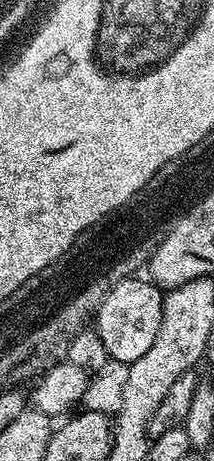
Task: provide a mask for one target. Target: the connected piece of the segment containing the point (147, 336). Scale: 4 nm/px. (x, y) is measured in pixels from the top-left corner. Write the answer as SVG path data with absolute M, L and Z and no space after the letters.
M132 276L112 285L112 290L98 303L98 313L93 319L93 329L99 334L108 359L112 363L130 364L141 360L149 348L153 348L153 339L157 337L157 328L161 328L163 319L164 291L146 277Z

